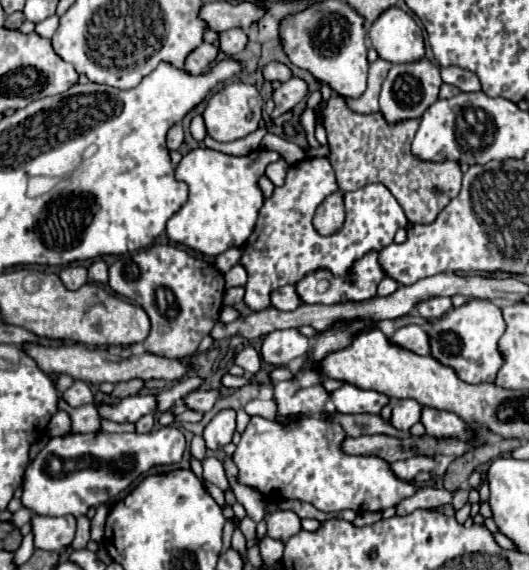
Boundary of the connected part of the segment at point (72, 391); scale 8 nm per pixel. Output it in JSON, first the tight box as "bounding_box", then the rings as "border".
{"bounding_box":[62,382,94,406],"border":[[[74,382],[64,394],[62,394],[62,398],[70,404],[70,406],[84,406],[84,404],[92,404],[92,400],[94,400],[94,396],[92,396],[92,392],[90,392],[90,388],[88,388],[88,384],[86,382]]]}

